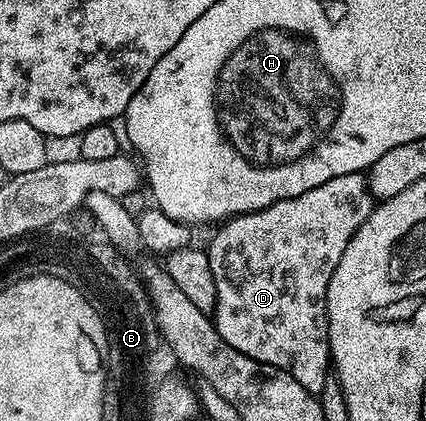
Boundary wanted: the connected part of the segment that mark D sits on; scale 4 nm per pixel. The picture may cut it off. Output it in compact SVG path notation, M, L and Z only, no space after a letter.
M352 173L351 175L339 175L336 179L327 179L327 183L319 183L319 187L311 187L311 191L303 191L303 195L276 201L271 207L260 209L257 213L240 213L238 217L228 218L218 228L222 229L214 235L213 242L207 245L211 275L215 275L215 291L217 292L217 305L211 311L211 316L223 343L231 343L231 347L235 347L235 351L243 351L243 355L251 355L251 359L255 359L259 363L267 363L271 367L279 367L283 371L287 371L287 375L291 375L291 379L295 379L301 386L307 387L307 391L319 395L323 391L323 383L331 375L329 324L325 306L327 283L331 283L331 275L335 271L335 267L339 267L339 259L343 259L343 251L347 251L347 245L357 234L359 227L363 227L365 220L373 214L374 208L375 198L369 191L366 174Z

